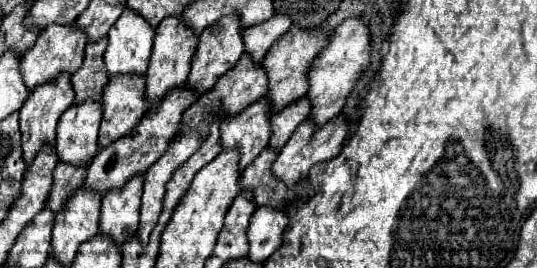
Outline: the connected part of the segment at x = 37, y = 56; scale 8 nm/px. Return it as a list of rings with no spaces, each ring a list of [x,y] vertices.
[[[51,25],[49,29],[43,29],[35,41],[35,45],[25,51],[19,59],[19,71],[21,77],[27,85],[27,89],[31,91],[33,87],[41,85],[41,83],[51,83],[53,79],[57,79],[61,73],[69,73],[73,75],[81,65],[83,65],[83,53],[85,53],[85,37],[81,37],[81,33],[77,33],[73,29],[73,25],[67,27],[59,27],[59,25]]]

